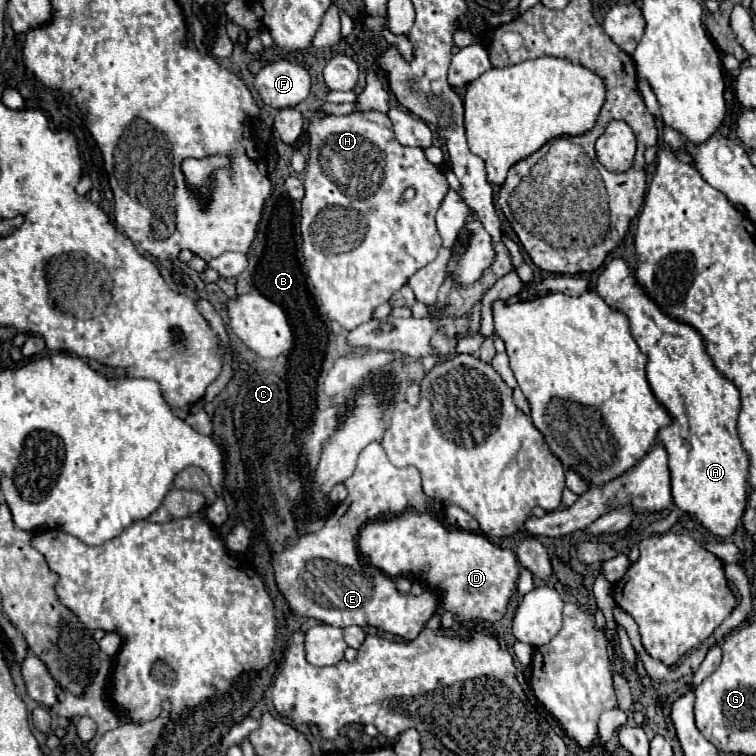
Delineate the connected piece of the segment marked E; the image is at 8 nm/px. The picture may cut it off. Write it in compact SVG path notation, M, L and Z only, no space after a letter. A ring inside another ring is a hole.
M370 442L358 456L358 464L350 480L346 480L348 496L338 514L330 516L322 530L302 534L280 550L272 552L272 566L276 586L284 594L292 612L326 622L330 626L376 626L384 632L414 640L424 624L434 616L438 608L438 596L432 590L424 590L420 596L402 594L396 590L392 578L384 576L378 568L362 562L356 536L360 528L374 520L396 516L408 508L430 512L426 508L426 494L420 486L420 472L414 466L396 468L388 458L380 442Z

